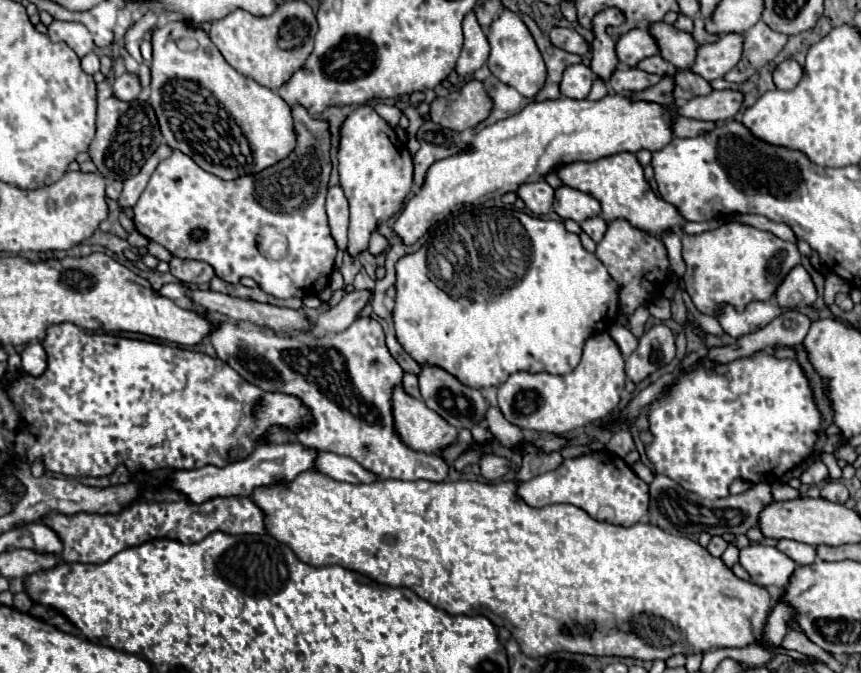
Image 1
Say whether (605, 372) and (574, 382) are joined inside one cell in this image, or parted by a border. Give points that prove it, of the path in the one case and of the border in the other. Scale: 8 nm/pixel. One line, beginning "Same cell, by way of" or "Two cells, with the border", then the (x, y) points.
Same cell, by way of (591, 374)

